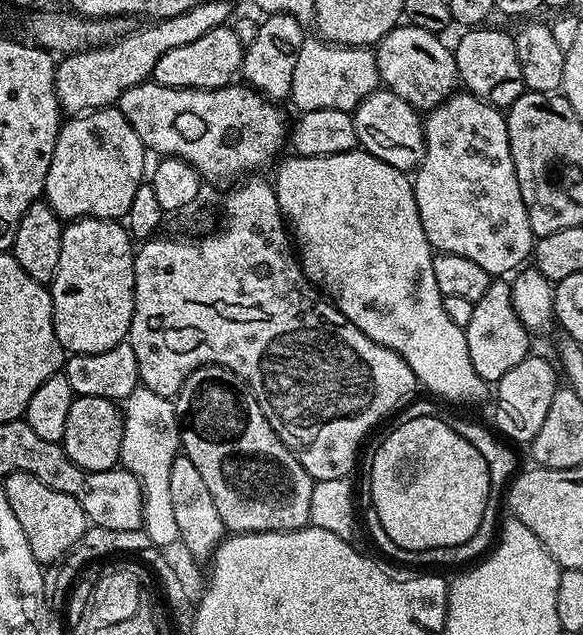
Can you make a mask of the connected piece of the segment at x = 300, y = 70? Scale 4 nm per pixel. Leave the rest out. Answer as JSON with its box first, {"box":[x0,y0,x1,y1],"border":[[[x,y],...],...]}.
{"box":[290,35,380,113],"border":[[[308,35],[305,36],[301,49],[298,51],[290,101],[297,105],[300,113],[322,111],[322,107],[352,113],[359,107],[362,99],[375,91],[380,84],[378,63],[375,52],[371,48],[333,45]]]}

